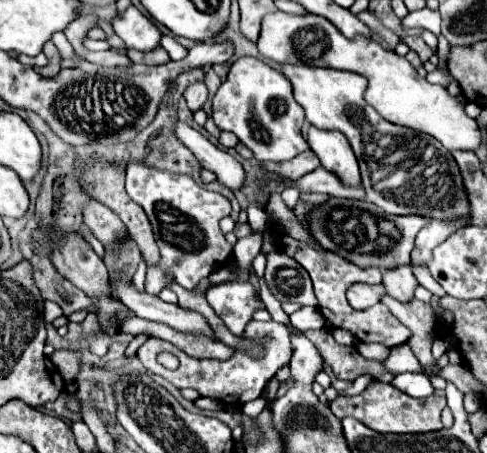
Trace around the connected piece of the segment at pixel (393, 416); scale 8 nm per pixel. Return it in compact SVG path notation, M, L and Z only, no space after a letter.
M371 382L367 390L359 396L337 396L331 402L331 412L337 418L355 418L363 422L367 428L375 432L393 432L393 434L417 434L417 432L429 432L429 430L441 430L441 410L445 408L447 400L443 394L433 394L427 398L413 398L389 384L383 382Z

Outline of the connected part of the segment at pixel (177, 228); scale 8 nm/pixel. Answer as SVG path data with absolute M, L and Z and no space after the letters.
M137 162L127 166L125 188L131 200L137 202L149 216L157 246L161 250L159 266L147 268L145 290L149 294L155 296L161 288L165 288L165 276L191 290L201 278L209 276L215 268L221 268L231 260L233 246L219 230L219 220L231 212L231 204L225 196L197 186L189 176L155 170Z

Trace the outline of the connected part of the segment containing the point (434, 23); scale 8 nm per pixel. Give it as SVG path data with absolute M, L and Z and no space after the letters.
M423 8L423 10L417 10L417 12L409 12L401 20L401 26L403 28L427 28L436 36L441 34L441 30L439 30L439 26L441 26L439 12L437 10L429 10L429 8Z

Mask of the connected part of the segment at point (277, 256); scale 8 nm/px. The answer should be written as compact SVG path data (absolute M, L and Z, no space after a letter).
M277 250L267 256L265 282L279 302L299 302L303 306L315 306L313 286L309 274L297 260Z

